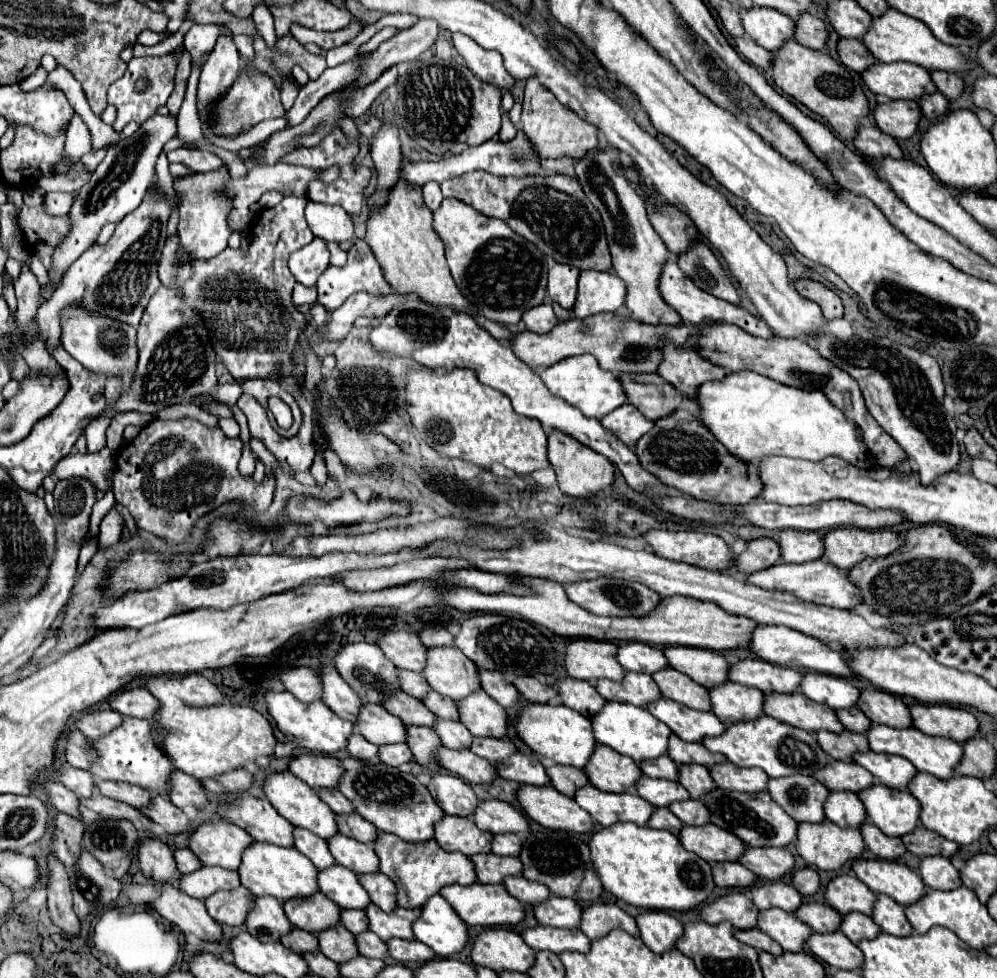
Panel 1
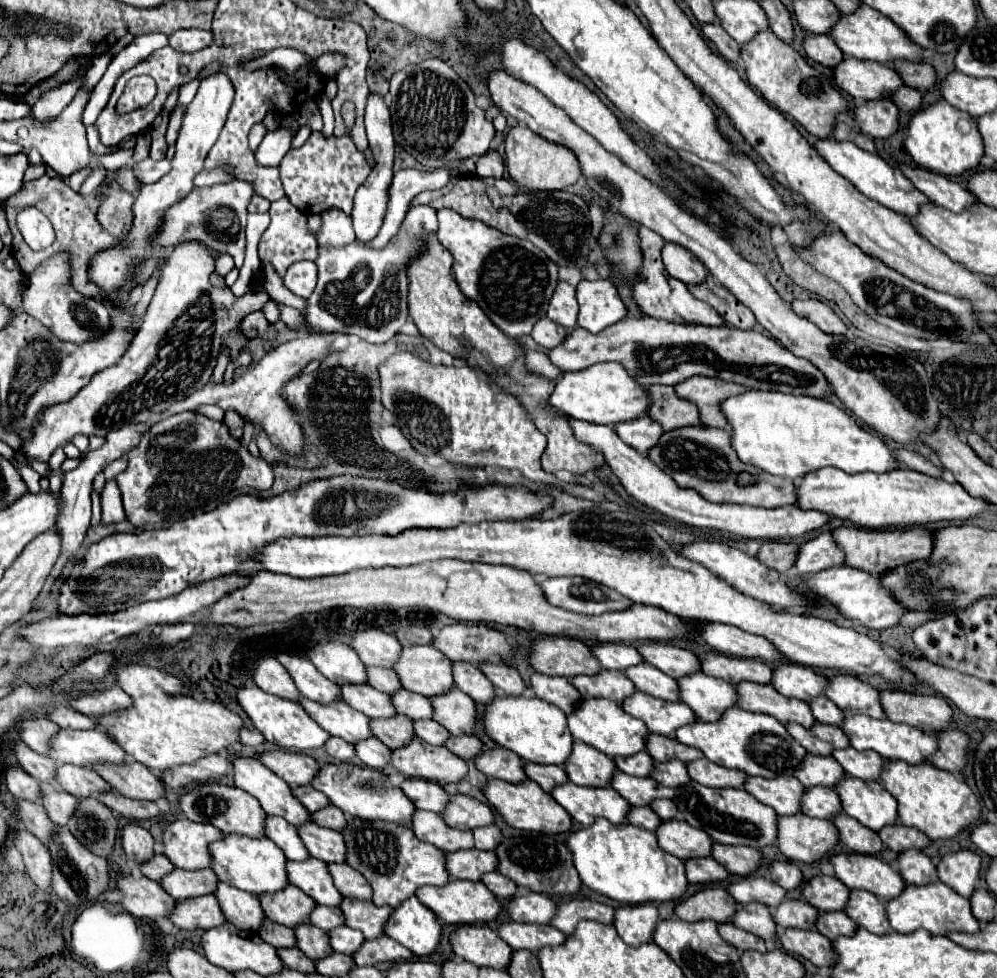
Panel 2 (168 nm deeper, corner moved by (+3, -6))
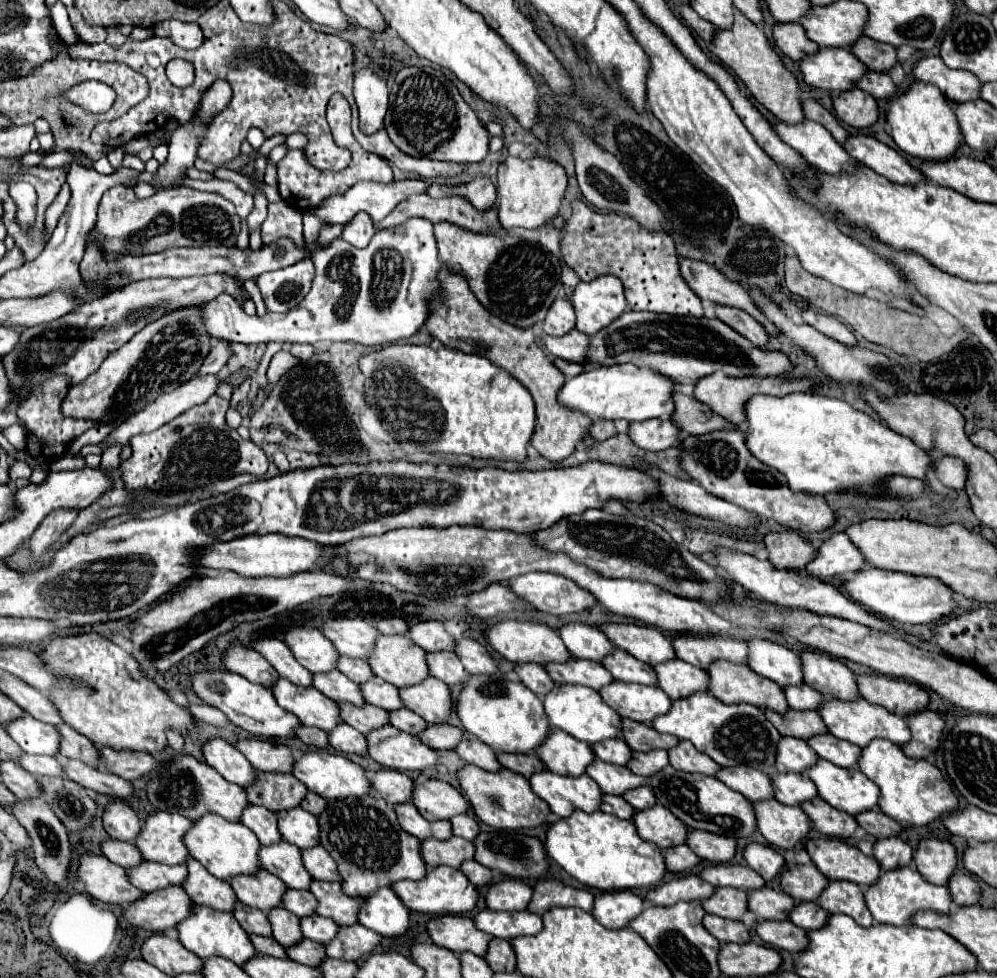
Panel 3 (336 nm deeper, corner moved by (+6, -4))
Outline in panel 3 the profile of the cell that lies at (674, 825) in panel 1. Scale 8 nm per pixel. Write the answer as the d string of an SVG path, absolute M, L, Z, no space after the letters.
M603 794L599 810L607 812L607 814L613 814L617 818L625 818L625 820L629 820L633 816L633 812L635 812L631 808L631 804L627 804L621 796L611 796L611 794Z

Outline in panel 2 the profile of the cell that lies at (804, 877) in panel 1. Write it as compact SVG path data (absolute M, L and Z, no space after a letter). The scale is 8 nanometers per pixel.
M774 862L770 866L770 874L772 874L772 880L780 884L784 890L796 890L804 882L800 868L792 862Z

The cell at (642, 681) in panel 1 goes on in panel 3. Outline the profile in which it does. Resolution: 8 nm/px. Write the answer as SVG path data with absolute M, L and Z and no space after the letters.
M569 658L567 662L561 664L559 662L545 664L545 670L551 676L551 680L557 684L581 684L599 690L613 682L613 676L601 664L591 660Z

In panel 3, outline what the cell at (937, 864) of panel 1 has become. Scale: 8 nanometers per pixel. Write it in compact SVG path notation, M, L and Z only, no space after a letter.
M891 836L873 844L873 858L879 862L881 870L895 870L899 866L911 864L913 850L899 836Z

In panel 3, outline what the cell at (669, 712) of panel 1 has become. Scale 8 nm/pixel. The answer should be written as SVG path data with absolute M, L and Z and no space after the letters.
M615 680L603 686L599 694L605 704L619 712L619 716L645 724L649 724L659 714L667 714L667 710L671 708L669 696L657 686L625 684Z

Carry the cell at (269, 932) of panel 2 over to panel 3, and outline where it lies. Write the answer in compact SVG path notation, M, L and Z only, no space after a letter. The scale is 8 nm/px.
M237 902L235 910L233 910L233 916L247 934L271 936L271 926L267 926L267 914L265 912L259 912L251 906L245 906L245 904Z

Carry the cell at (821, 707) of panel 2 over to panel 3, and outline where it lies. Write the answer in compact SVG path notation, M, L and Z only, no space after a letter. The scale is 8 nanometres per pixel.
M797 684L797 686L785 686L783 688L789 708L793 710L817 710L823 702L823 696L815 692L809 684Z

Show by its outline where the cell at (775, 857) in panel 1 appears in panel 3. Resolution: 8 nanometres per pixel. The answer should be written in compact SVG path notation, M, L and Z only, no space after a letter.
M687 828L685 844L701 860L707 860L711 864L729 862L735 854L735 840L731 840L729 836L715 836L711 832L699 832L693 828Z

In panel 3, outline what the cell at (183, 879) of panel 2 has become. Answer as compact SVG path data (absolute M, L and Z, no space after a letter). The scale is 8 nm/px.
M141 862L133 868L127 868L127 878L141 892L155 892L159 888L181 886L181 882L187 878L187 868L155 864L155 862Z

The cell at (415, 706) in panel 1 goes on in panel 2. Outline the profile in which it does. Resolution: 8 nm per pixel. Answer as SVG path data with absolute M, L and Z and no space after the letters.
M370 684L362 686L342 686L342 700L354 710L360 710L368 718L394 718L398 710L394 708L390 694L374 690Z

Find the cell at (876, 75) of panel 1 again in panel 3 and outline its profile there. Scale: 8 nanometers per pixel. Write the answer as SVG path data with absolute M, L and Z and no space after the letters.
M819 48L819 52L799 60L799 72L805 84L831 92L853 88L865 70L867 66L859 64L847 48Z

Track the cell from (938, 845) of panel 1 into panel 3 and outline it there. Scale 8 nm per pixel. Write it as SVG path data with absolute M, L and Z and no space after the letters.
M873 808L873 810L867 810L867 812L859 812L859 816L855 816L855 820L859 822L859 826L875 836L875 838L889 838L889 836L899 836L901 832L901 826L891 820L889 816L885 816L879 808Z

